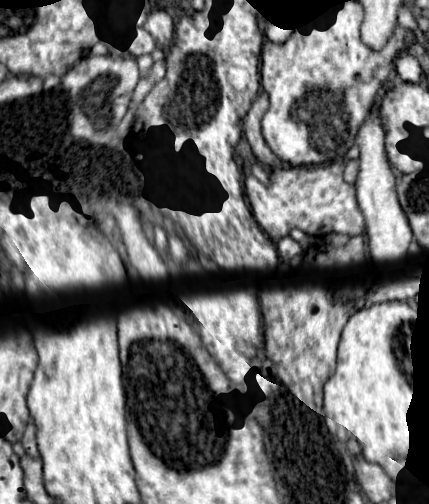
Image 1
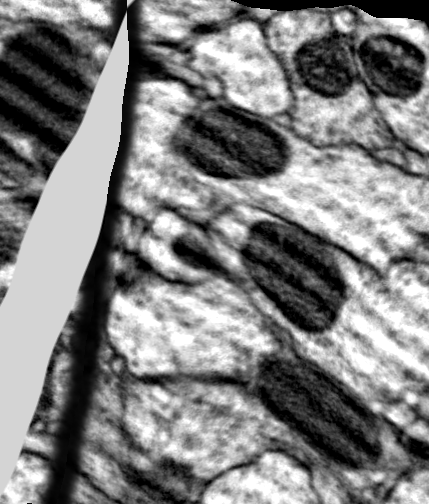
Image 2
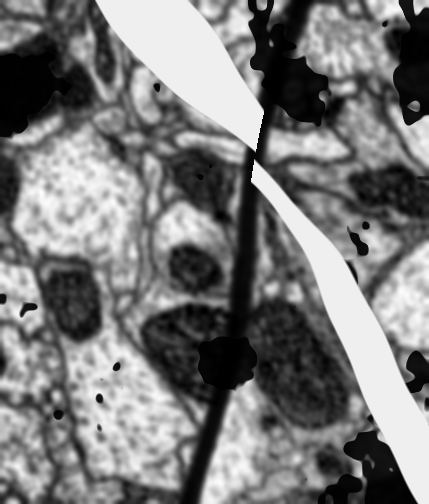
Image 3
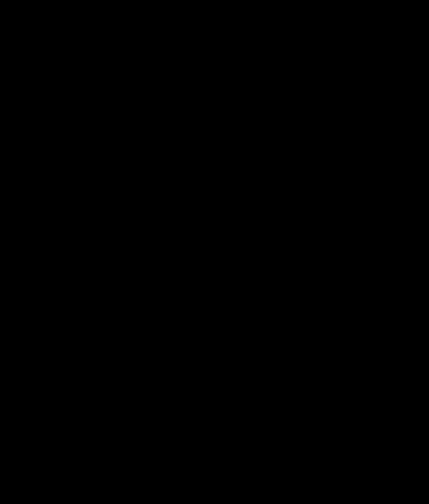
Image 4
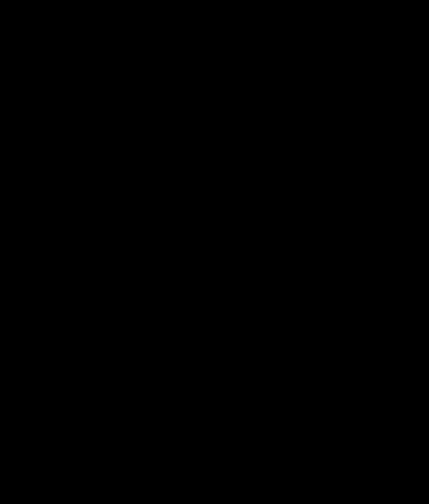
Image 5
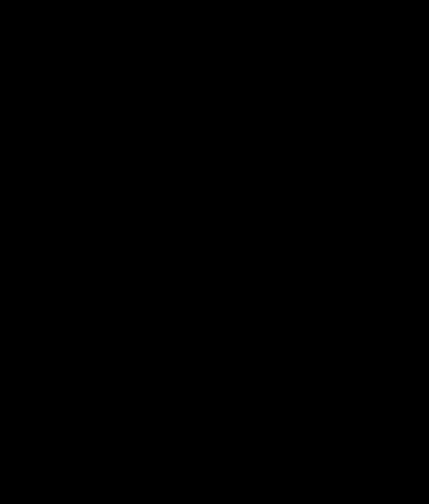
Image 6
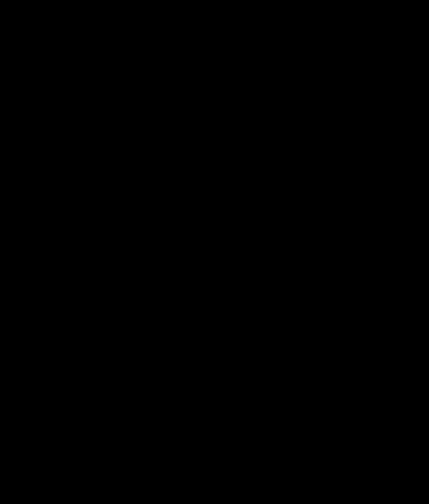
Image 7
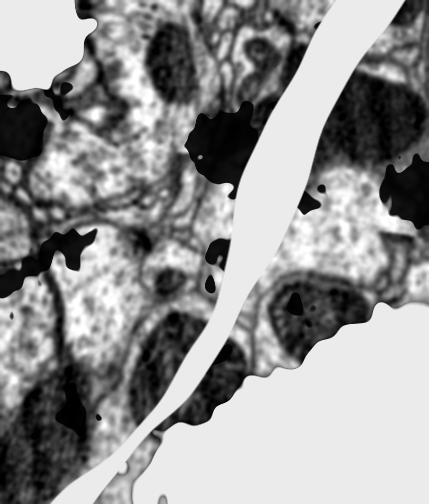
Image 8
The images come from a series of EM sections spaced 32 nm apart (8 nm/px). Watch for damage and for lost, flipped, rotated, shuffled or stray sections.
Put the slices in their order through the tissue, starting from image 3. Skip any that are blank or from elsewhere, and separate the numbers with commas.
3, 8, 2, 1

